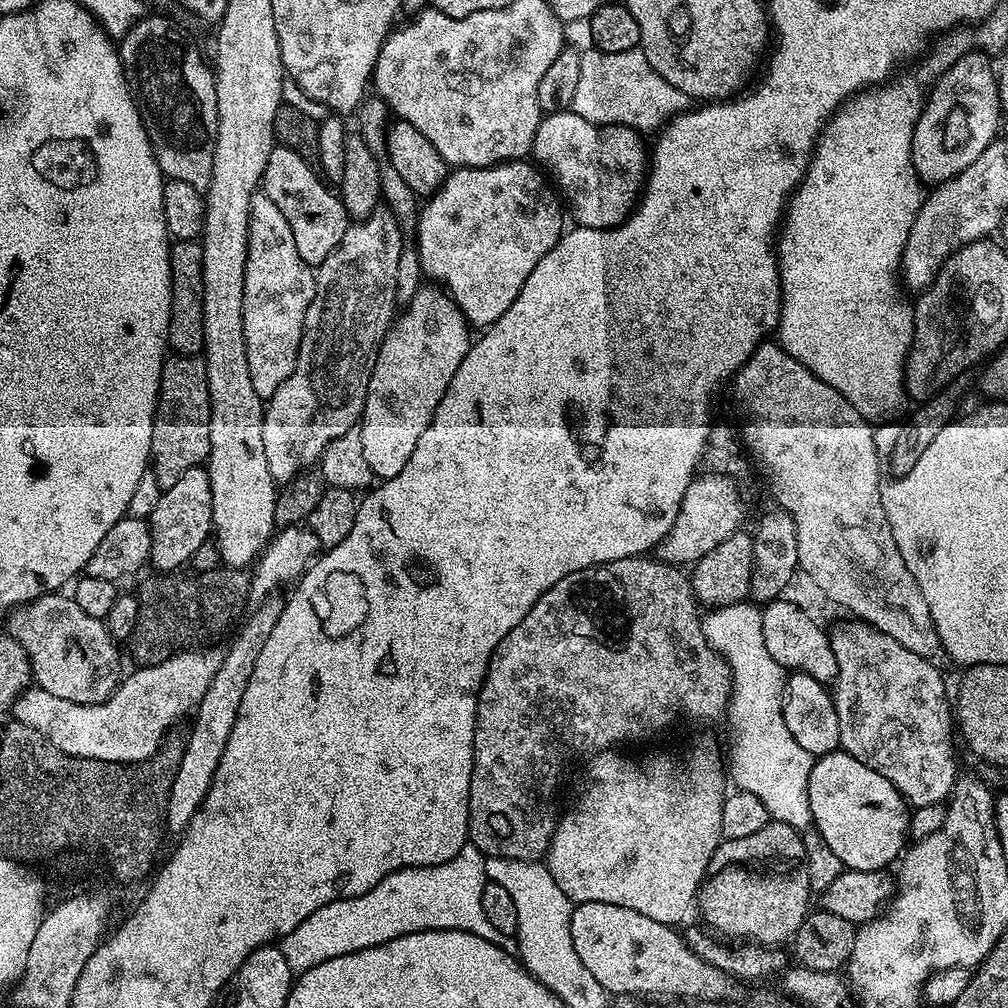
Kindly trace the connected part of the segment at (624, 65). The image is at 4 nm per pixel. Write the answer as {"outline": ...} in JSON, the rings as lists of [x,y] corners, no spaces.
{"outline":[[[581,51],[578,86],[574,89],[571,111],[586,118],[591,124],[624,124],[637,130],[659,129],[673,116],[685,111],[689,104],[689,97],[670,86],[666,78],[652,69],[650,62],[646,62],[643,51],[618,54]]]}

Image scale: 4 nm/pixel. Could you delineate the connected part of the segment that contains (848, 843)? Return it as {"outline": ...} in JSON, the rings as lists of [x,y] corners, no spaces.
{"outline":[[[837,750],[826,753],[813,763],[808,783],[808,801],[815,831],[820,832],[826,846],[830,846],[834,854],[838,854],[845,869],[854,872],[878,872],[887,869],[887,864],[895,865],[898,857],[905,851],[904,839],[907,841],[910,836],[909,805],[898,789],[886,778],[882,778],[882,774],[858,762],[858,758],[854,758],[849,752]]]}

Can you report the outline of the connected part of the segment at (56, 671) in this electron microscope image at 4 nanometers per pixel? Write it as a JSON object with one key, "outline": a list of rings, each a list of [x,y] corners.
{"outline":[[[59,591],[45,592],[37,600],[30,600],[11,609],[8,620],[7,635],[14,637],[26,650],[28,661],[32,663],[32,678],[35,687],[46,690],[46,694],[54,694],[54,698],[66,698],[66,702],[79,704],[101,704],[108,695],[116,690],[121,683],[120,652],[117,641],[108,632],[108,625],[104,620],[94,618],[78,606],[78,602],[71,596],[60,596]]]}

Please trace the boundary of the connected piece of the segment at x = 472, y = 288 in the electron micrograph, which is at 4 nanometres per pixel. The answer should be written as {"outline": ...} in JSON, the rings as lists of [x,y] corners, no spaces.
{"outline":[[[523,159],[509,160],[506,164],[492,164],[489,168],[453,167],[439,190],[425,203],[428,205],[419,209],[414,224],[414,247],[420,256],[423,273],[427,277],[430,275],[441,280],[436,282],[443,285],[464,319],[476,330],[487,328],[502,318],[502,314],[506,314],[514,298],[518,298],[526,278],[530,278],[530,270],[542,262],[544,255],[560,241],[566,231],[565,209],[553,185],[535,163],[528,163],[527,159]]]}

